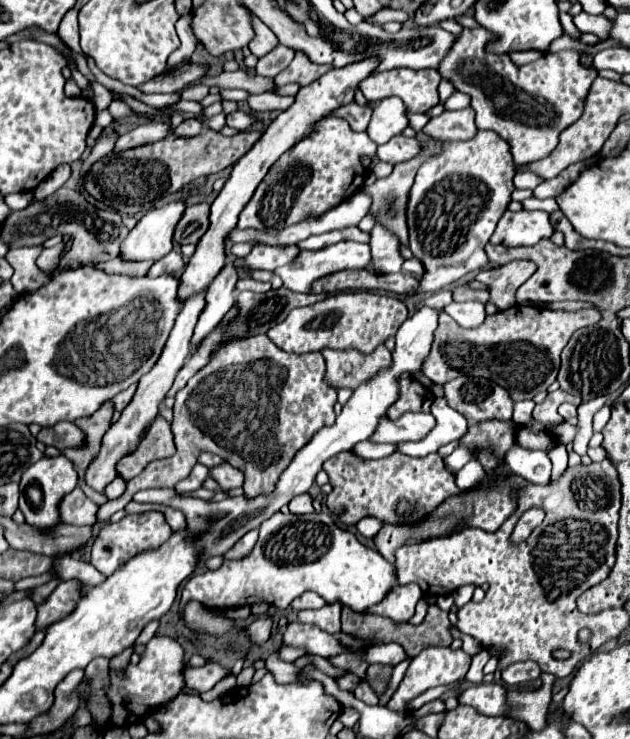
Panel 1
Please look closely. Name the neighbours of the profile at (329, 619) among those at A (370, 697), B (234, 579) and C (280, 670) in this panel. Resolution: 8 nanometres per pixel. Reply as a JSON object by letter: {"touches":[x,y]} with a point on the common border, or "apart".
{"A":"apart","B":{"touches":[334,602]},"C":"apart"}

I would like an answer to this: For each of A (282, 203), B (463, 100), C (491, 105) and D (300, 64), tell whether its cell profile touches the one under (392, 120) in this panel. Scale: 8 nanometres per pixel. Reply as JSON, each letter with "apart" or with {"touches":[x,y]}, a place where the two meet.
{"A":{"touches":[370,138]},"B":"apart","C":"apart","D":"apart"}

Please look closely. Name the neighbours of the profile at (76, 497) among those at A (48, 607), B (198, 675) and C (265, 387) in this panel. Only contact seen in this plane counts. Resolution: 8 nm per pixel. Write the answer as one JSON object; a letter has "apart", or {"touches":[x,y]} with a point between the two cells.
{"A":"apart","B":"apart","C":{"touches":[95,513]}}

